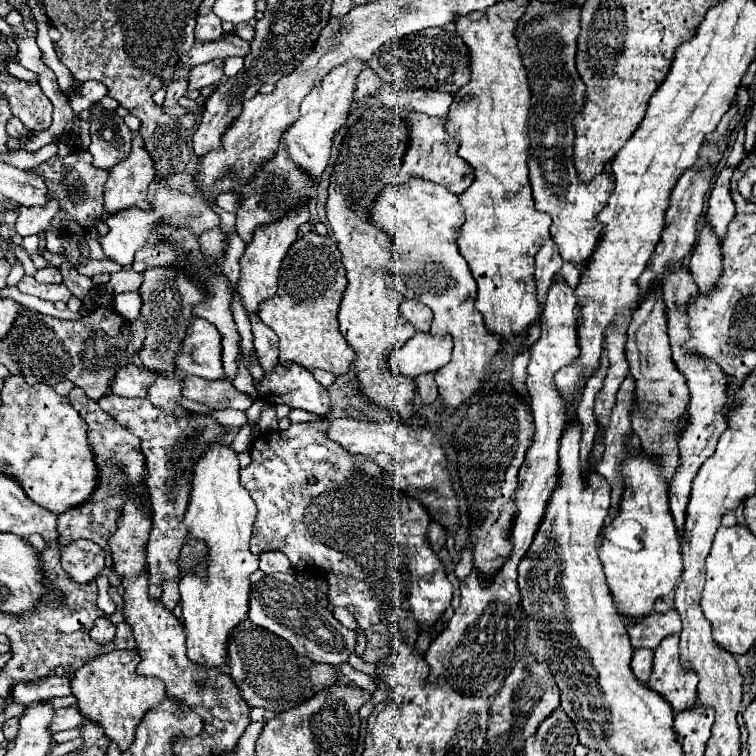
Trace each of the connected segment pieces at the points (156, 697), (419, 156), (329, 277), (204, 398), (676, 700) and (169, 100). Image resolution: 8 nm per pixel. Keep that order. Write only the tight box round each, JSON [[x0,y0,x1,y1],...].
[[71,649,165,751],[397,113,473,195],[259,231,355,377],[181,377,251,411],[647,637,697,713],[163,79,187,109]]

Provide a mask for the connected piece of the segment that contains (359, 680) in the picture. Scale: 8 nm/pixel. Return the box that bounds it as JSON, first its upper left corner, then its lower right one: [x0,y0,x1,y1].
[339,663,377,693]

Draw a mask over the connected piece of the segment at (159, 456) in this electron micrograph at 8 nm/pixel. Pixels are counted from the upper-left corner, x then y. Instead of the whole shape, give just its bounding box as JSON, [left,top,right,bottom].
[99,395,227,583]

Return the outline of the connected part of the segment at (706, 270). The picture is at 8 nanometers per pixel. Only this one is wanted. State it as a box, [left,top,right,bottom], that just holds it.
[689,225,723,293]

